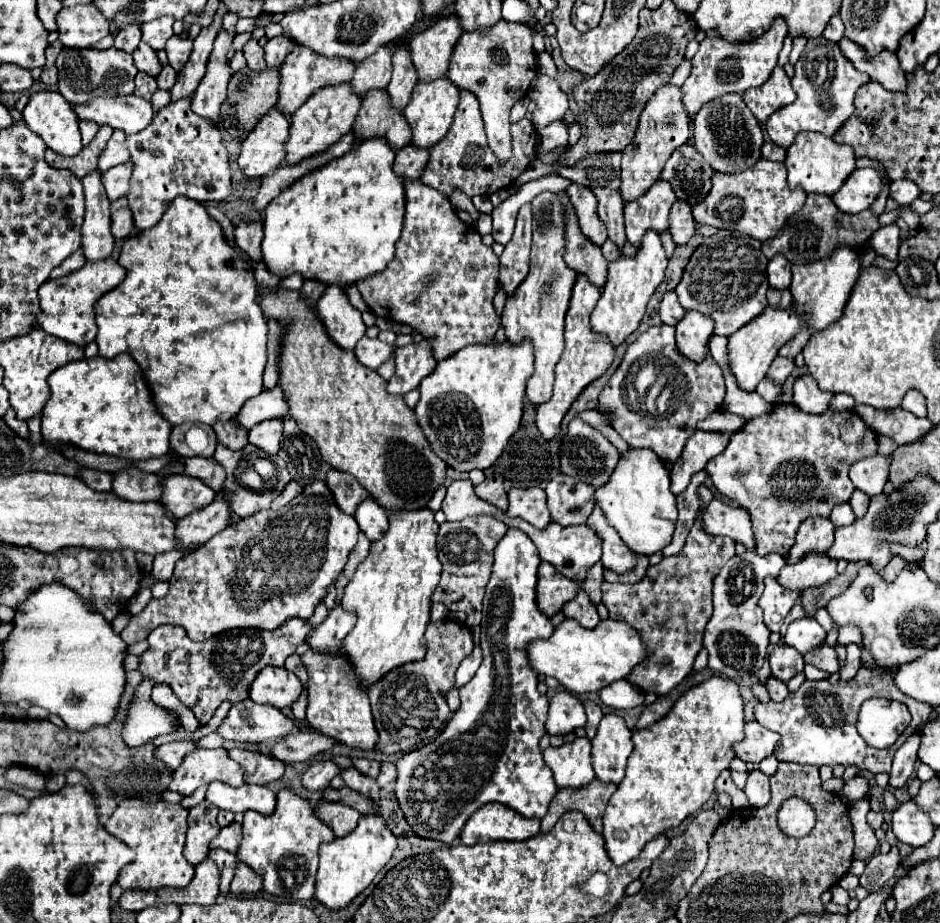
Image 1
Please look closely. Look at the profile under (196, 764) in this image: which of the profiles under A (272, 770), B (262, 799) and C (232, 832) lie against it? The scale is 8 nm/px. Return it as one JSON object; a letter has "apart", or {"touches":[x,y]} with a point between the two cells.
{"A":{"touches":[238,763]},"B":{"touches":[226,783]},"C":"apart"}

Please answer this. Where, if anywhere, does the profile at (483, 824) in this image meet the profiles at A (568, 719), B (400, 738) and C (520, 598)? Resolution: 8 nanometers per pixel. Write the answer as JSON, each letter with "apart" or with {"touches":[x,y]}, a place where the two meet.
{"A":"apart","B":"apart","C":{"touches":[500,803]}}

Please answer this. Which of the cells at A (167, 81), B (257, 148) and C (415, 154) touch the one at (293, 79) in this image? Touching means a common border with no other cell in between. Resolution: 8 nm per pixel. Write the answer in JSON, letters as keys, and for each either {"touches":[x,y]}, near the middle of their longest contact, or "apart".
{"A":"apart","B":{"touches":[282,111]},"C":"apart"}

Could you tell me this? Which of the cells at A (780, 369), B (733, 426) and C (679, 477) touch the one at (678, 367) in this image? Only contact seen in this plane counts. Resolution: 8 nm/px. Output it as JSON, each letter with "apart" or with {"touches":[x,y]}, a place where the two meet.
{"A":"apart","B":{"touches":[707,417]},"C":{"touches":[684,446]}}

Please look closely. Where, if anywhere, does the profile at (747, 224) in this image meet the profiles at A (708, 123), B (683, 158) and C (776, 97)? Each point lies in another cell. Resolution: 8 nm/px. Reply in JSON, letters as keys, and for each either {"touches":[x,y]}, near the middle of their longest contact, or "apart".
{"A":{"touches":[739,171]},"B":{"touches":[708,190]},"C":"apart"}

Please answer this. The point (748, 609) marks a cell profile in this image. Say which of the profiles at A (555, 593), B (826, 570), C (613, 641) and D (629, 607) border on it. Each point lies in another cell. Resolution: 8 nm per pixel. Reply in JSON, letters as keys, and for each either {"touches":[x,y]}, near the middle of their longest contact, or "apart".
{"A":"apart","B":{"touches":[780,569]},"C":"apart","D":{"touches":[711,598]}}

